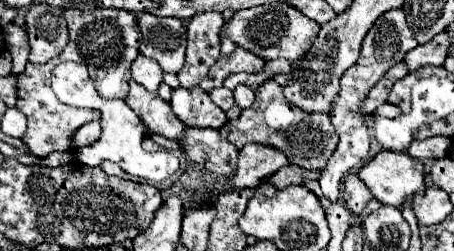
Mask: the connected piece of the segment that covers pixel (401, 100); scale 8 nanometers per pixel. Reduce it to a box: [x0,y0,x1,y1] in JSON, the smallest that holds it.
[389,71,423,113]

